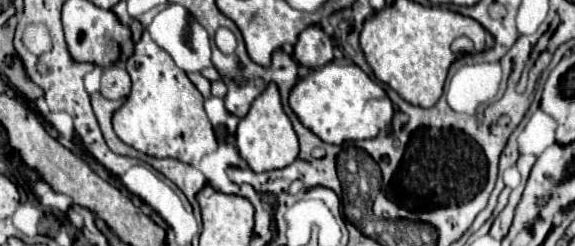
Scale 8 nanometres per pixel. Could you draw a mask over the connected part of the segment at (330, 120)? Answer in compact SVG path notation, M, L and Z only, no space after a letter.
M338 62L316 68L306 78L298 80L290 92L290 108L306 128L336 146L346 140L376 138L380 130L390 126L394 114L392 102L380 84L356 64Z

